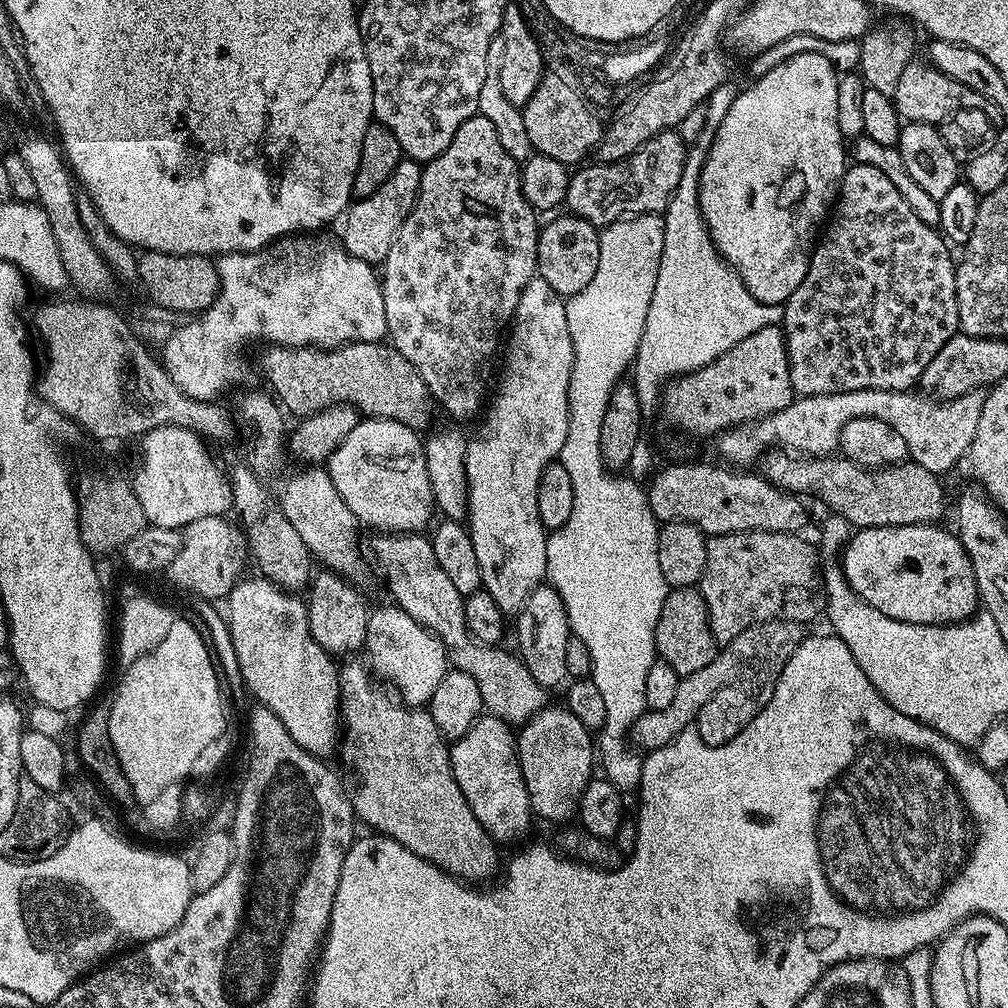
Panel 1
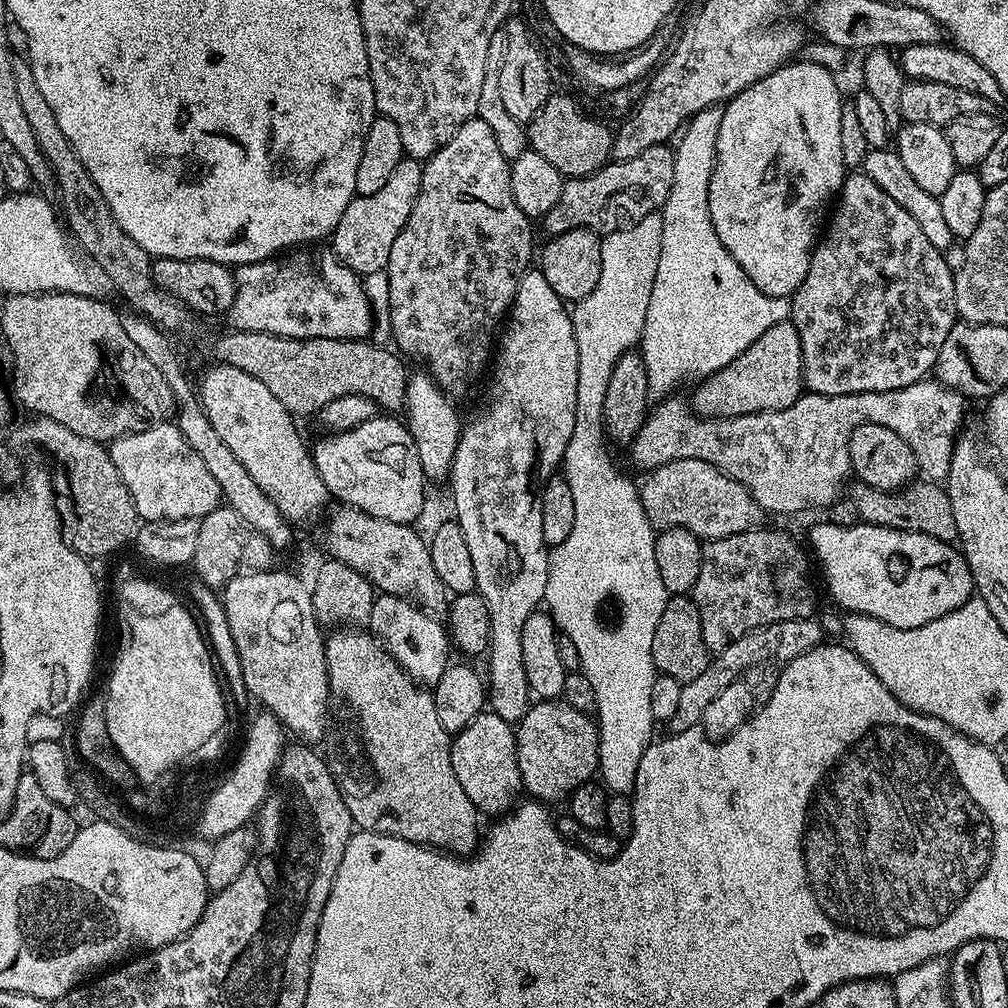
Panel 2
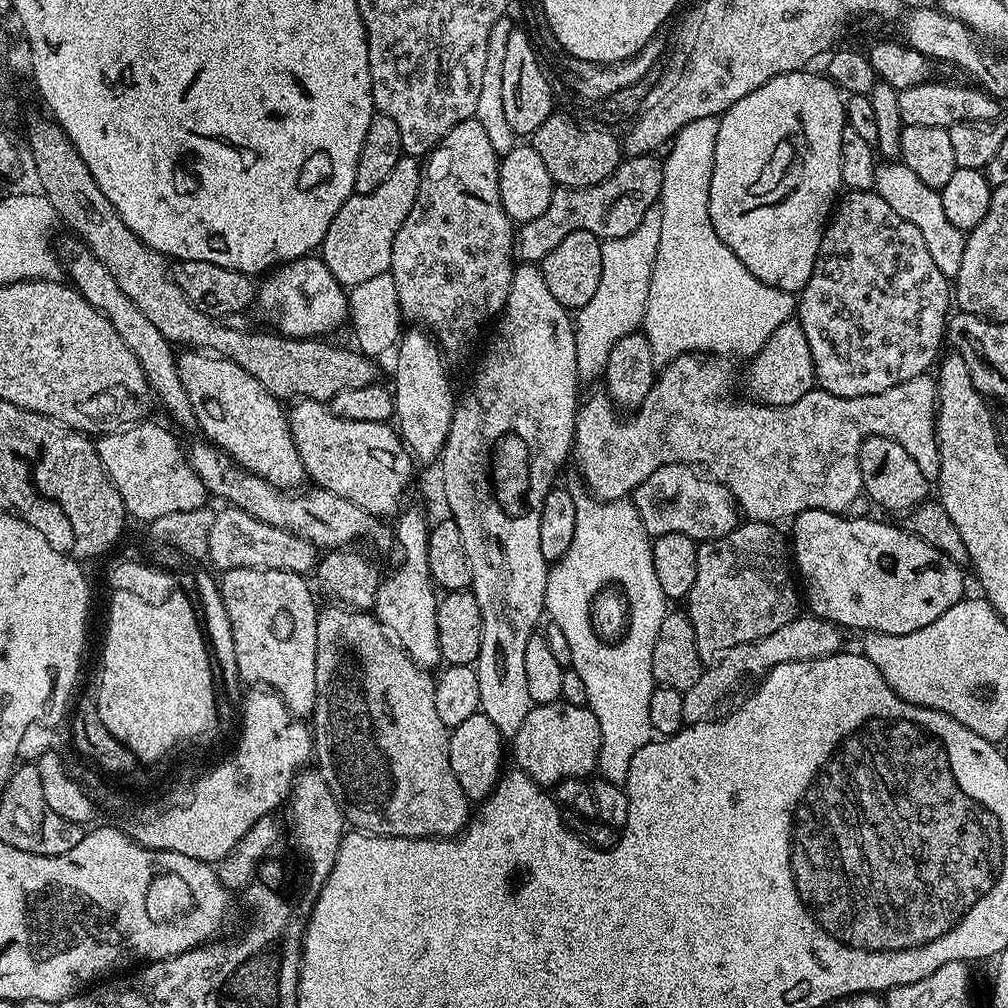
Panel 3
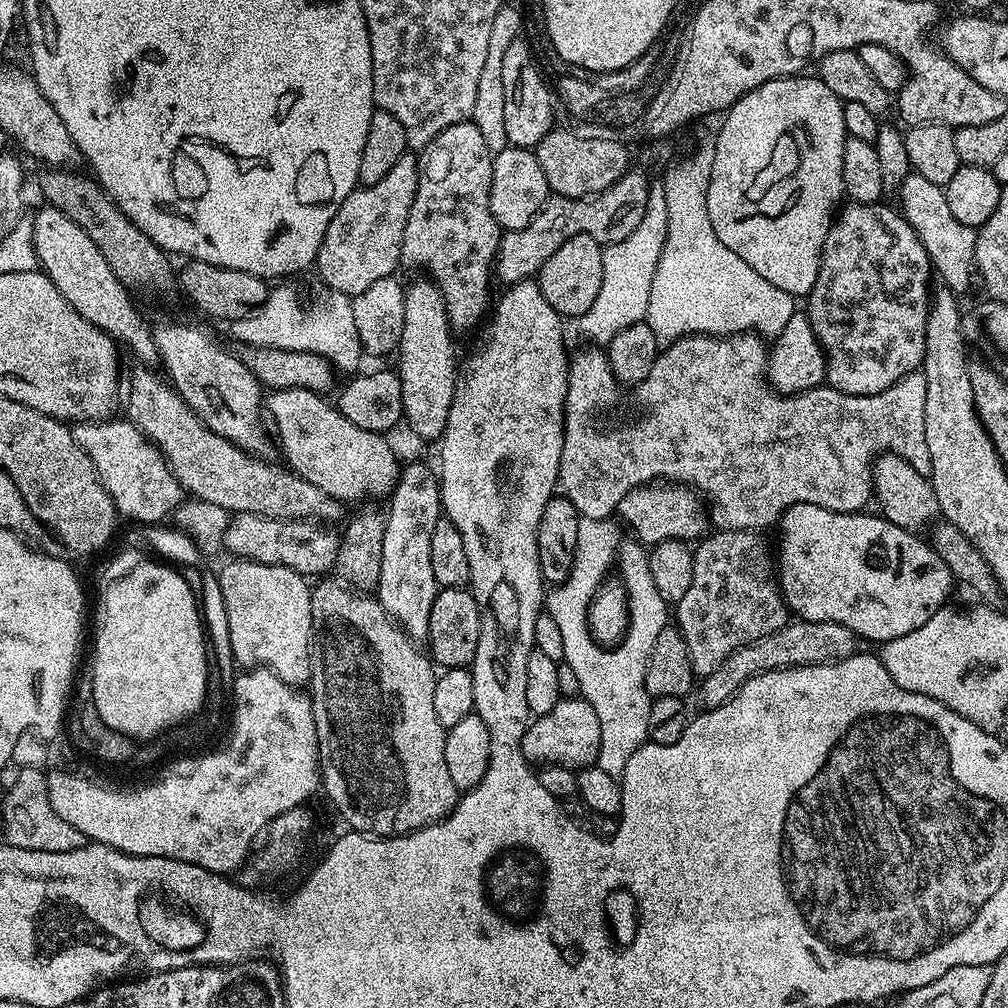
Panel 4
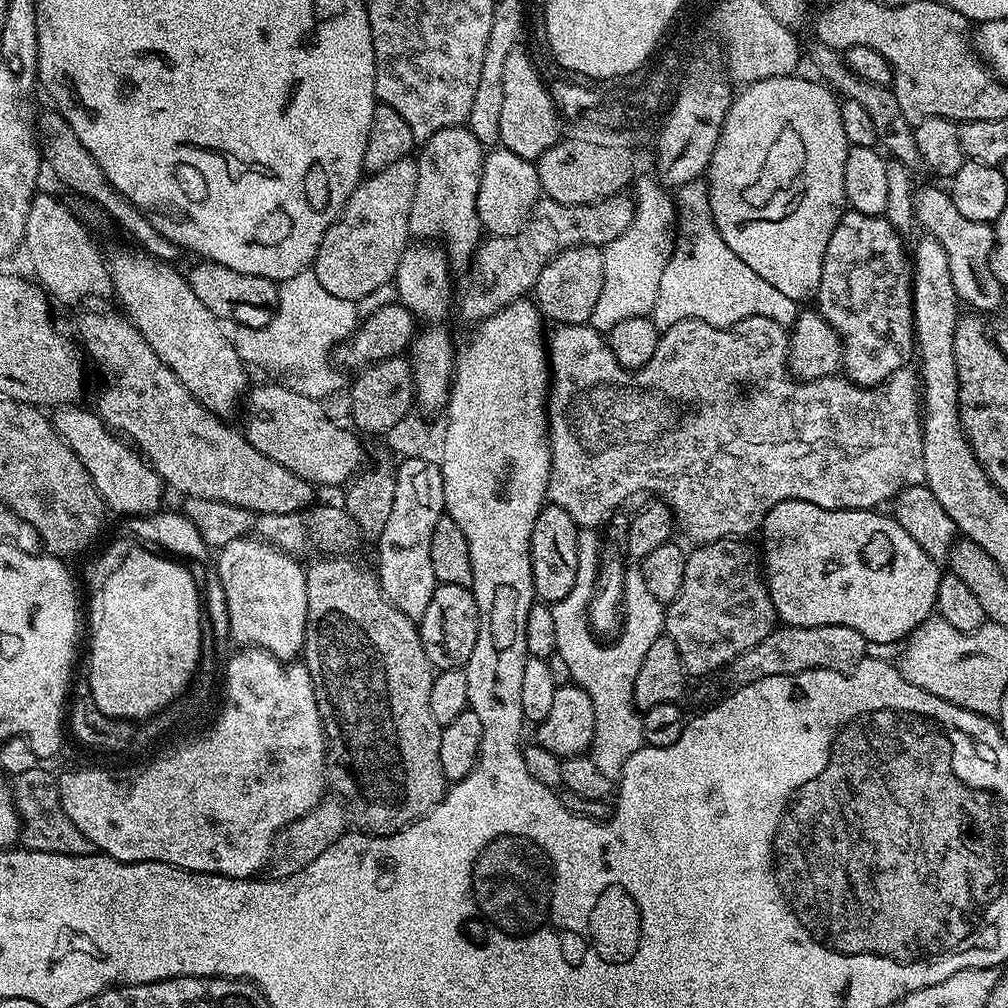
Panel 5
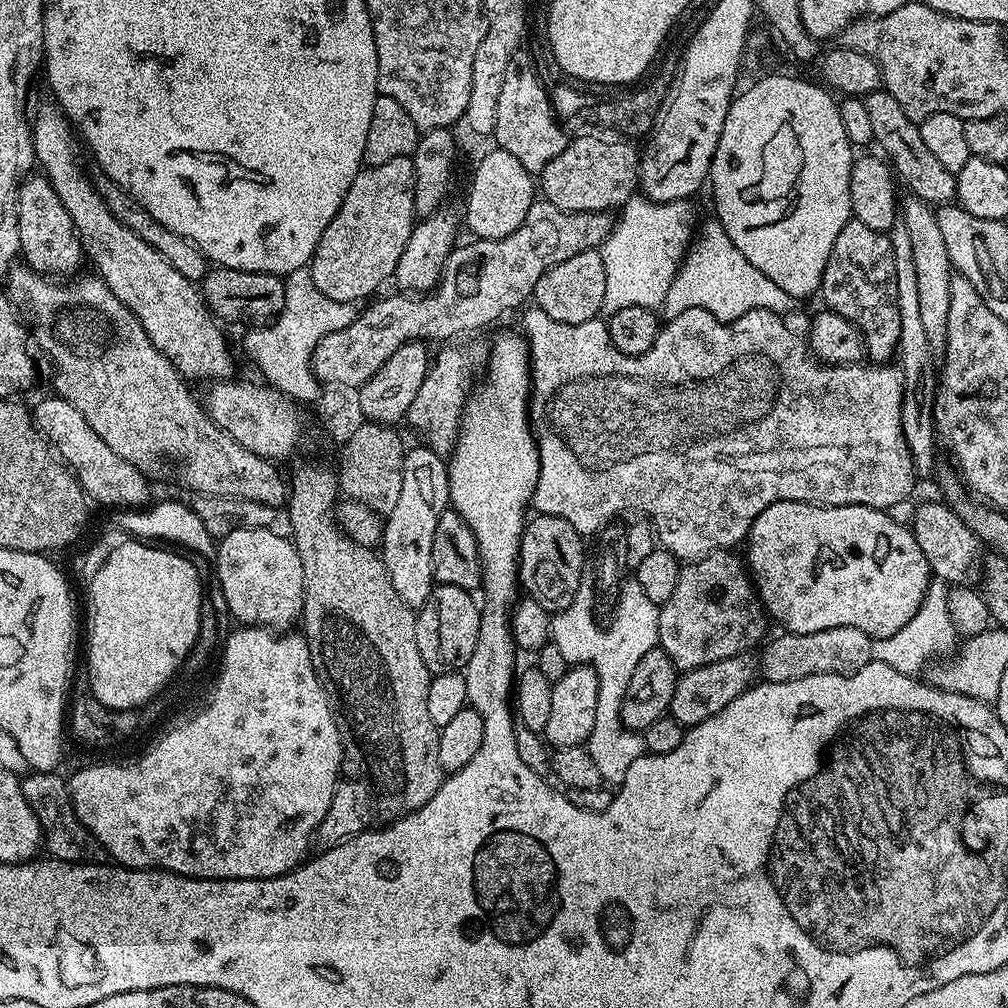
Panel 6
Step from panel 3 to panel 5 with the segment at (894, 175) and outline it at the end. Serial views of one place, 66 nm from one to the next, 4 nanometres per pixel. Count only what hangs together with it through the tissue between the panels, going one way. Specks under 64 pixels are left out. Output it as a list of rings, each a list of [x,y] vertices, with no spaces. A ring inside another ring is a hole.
[[[940,188],[915,189],[914,214],[916,224],[924,227],[923,231],[929,236],[938,238],[942,242],[942,250],[946,250],[946,262],[950,262],[950,278],[954,278],[954,290],[958,298],[969,309],[977,313],[992,312],[1006,296],[1006,289],[1000,285],[998,278],[990,270],[990,258],[992,257],[992,245],[996,243],[996,233],[992,224],[982,222],[970,222],[954,206],[951,195]]]

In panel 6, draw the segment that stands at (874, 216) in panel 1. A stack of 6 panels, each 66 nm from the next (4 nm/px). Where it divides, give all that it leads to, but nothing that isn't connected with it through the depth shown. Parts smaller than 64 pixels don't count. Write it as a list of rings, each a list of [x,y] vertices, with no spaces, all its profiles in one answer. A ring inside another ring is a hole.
[[[854,218],[838,230],[834,250],[822,274],[819,295],[824,296],[827,311],[842,314],[864,336],[867,359],[874,364],[887,364],[897,355],[900,337],[900,314],[896,305],[896,279],[892,244],[885,233],[870,230]]]

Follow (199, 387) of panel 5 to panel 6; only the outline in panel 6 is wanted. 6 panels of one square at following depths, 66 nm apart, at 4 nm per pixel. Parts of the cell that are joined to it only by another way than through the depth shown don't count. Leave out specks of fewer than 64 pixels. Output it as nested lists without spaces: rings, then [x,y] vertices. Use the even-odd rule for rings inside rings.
[[[52,102],[42,105],[37,112],[35,109],[31,121],[32,141],[39,167],[44,167],[41,168],[43,175],[47,176],[54,186],[58,198],[62,198],[62,206],[66,206],[74,222],[76,233],[80,236],[80,245],[84,248],[87,259],[96,263],[95,271],[100,279],[106,282],[106,286],[110,286],[114,298],[118,298],[118,302],[122,302],[122,306],[126,306],[126,310],[130,310],[134,318],[142,322],[142,330],[146,330],[150,342],[154,342],[156,349],[177,368],[181,376],[189,381],[219,382],[233,379],[232,352],[224,341],[224,334],[220,330],[221,325],[204,303],[201,289],[193,281],[182,278],[182,274],[178,274],[178,270],[174,270],[174,266],[170,266],[170,262],[166,262],[166,258],[162,258],[158,250],[146,246],[146,242],[142,242],[142,238],[138,238],[134,230],[124,226],[110,212],[106,202],[102,202],[102,198],[96,193],[95,183],[84,177],[84,168],[80,165],[82,144],[72,121]]]

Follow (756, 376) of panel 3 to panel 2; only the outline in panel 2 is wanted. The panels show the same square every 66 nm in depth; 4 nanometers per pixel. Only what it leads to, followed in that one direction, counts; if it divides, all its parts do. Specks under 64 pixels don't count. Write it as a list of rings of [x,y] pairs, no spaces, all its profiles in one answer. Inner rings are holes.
[[[791,319],[778,322],[758,338],[744,352],[737,352],[729,362],[721,363],[720,368],[712,376],[703,377],[696,388],[696,393],[690,396],[690,404],[696,415],[725,420],[731,416],[745,416],[759,412],[777,412],[786,410],[798,402],[805,391],[804,367],[802,366],[802,342],[798,338],[798,330],[792,325]]]

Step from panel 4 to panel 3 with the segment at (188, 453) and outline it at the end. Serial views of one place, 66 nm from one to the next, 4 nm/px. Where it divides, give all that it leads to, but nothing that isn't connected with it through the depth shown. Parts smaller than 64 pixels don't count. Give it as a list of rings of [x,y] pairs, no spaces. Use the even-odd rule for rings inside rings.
[[[208,442],[203,443],[194,445],[192,452],[190,448],[192,469],[198,474],[198,478],[202,478],[205,489],[211,495],[213,492],[214,495],[221,496],[231,507],[240,508],[270,526],[285,528],[287,532],[306,538],[317,550],[347,548],[355,545],[355,540],[369,540],[376,548],[393,547],[393,529],[389,525],[387,528],[384,525],[387,523],[381,517],[362,510],[358,502],[350,502],[350,498],[342,498],[342,494],[334,494],[315,486],[308,486],[297,492],[275,488],[254,473],[233,464],[219,448]]]

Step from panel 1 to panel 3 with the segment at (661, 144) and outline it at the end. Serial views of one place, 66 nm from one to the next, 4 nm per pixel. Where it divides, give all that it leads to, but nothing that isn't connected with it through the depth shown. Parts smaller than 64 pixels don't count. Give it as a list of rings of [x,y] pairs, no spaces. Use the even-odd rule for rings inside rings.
[[[655,155],[630,156],[602,182],[585,188],[557,187],[550,198],[550,206],[538,218],[523,221],[516,234],[516,251],[524,262],[539,262],[574,230],[586,230],[599,236],[601,241],[622,238],[646,218],[646,210],[657,207],[662,190],[663,163]]]

